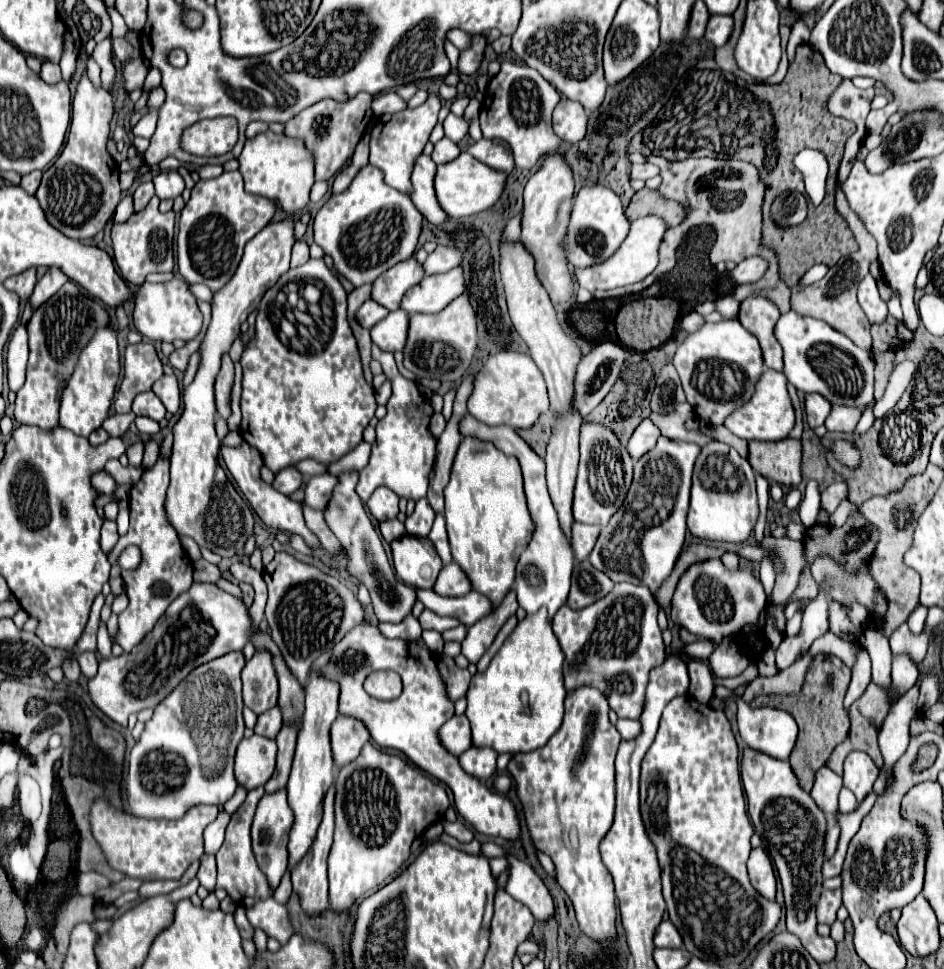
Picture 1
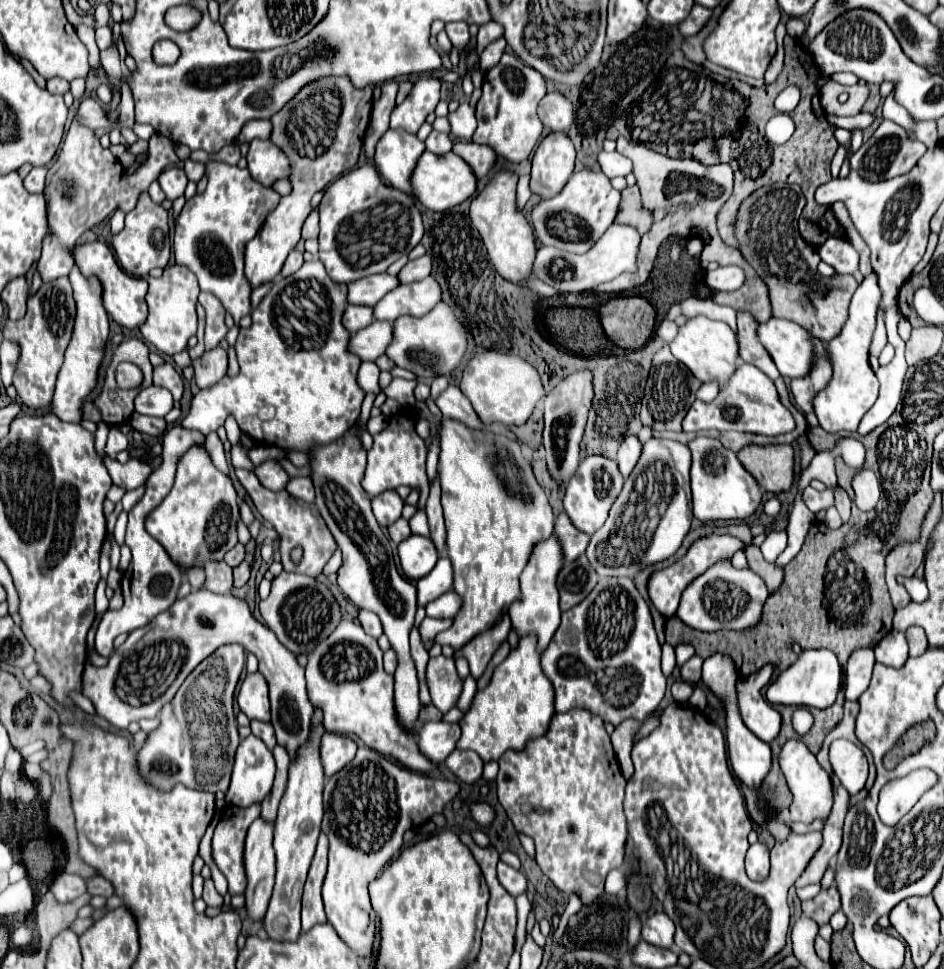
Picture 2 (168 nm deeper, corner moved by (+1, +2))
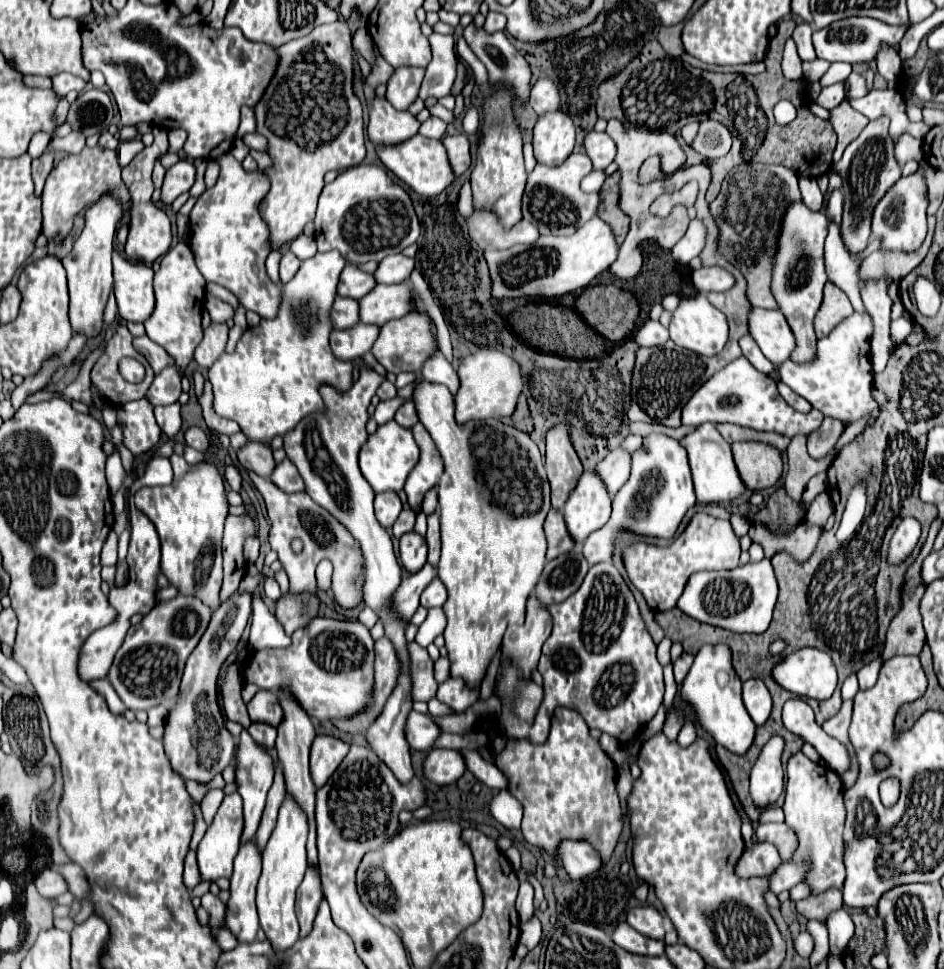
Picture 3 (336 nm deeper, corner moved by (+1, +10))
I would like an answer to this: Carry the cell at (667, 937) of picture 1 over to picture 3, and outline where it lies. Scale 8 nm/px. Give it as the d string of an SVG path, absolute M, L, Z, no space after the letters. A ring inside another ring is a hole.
M650 906L630 908L626 914L626 922L648 938L656 938L656 940L664 938L664 922L656 908L650 908Z

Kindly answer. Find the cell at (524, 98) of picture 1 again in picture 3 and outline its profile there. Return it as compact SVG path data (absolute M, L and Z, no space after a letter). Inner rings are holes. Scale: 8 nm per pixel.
M474 22L464 28L464 38L470 50L488 68L490 84L502 82L514 88L514 94L528 98L530 94L530 68L524 56L510 44L504 32L488 34L484 28L476 28Z

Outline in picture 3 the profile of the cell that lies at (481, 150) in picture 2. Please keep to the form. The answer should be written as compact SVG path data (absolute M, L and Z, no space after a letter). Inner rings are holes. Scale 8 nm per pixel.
M466 134L456 136L444 136L442 144L448 152L448 164L454 172L454 176L462 176L470 168L470 142Z

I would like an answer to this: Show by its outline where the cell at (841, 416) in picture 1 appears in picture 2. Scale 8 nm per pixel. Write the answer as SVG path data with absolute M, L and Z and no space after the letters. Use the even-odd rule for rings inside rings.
M872 272L864 278L850 302L850 318L842 332L828 342L828 352L832 356L834 376L826 390L814 398L814 414L820 418L820 426L826 432L856 432L862 416L874 406L878 398L878 378L868 364L868 346L876 328L876 310L882 302L882 290L878 286L878 276Z

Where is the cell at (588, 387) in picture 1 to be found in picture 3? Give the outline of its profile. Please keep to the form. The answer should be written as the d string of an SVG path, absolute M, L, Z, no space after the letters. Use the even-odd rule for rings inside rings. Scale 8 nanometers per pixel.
M564 422L546 434L546 472L552 486L552 508L562 510L582 476L582 464L574 454Z

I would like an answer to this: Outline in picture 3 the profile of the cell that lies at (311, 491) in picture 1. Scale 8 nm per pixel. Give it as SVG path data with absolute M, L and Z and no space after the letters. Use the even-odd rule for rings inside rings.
M286 458L280 464L276 464L274 472L270 474L270 482L274 482L280 490L284 492L302 492L304 490L304 482L296 470L296 466Z

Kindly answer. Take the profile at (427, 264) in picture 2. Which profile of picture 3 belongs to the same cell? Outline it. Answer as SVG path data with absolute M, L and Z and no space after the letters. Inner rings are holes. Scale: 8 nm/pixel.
M396 254L396 256L384 258L372 276L376 284L400 284L410 276L412 268L414 268L414 258Z

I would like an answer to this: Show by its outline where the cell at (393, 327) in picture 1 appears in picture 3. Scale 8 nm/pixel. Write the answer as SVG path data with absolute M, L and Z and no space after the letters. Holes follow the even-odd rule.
M358 322L354 328L348 330L334 330L330 334L330 348L332 354L338 360L356 360L362 354L370 352L372 344L378 338L380 328L378 326L364 326L362 322Z

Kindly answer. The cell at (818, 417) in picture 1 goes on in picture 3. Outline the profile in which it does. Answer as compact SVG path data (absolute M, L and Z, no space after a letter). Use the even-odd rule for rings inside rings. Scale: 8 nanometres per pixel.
M792 202L782 218L778 250L772 260L772 294L778 302L778 310L784 314L794 338L796 348L792 352L794 362L808 362L814 358L816 334L814 334L814 316L822 302L822 288L828 282L824 266L824 240L828 234L826 214L812 212L802 202Z

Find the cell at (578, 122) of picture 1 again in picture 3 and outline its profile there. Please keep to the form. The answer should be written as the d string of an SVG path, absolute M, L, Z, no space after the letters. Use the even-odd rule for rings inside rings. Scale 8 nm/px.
M540 78L532 84L530 90L530 106L540 116L544 112L554 112L560 106L558 86L550 78Z

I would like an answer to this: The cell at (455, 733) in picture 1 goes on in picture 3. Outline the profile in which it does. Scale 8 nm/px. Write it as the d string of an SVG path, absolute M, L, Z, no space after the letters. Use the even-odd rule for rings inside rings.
M410 710L408 718L406 718L406 728L404 728L406 742L408 742L410 748L414 748L414 750L428 750L428 748L432 748L438 732L440 730L430 720L430 716Z

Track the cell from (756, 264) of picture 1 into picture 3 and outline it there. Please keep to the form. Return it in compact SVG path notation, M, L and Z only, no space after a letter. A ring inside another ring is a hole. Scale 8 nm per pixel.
M712 266L712 268L698 268L690 274L690 280L694 284L694 288L700 294L708 294L708 292L726 292L730 290L730 286L734 286L734 278L730 272L722 270L720 266Z

